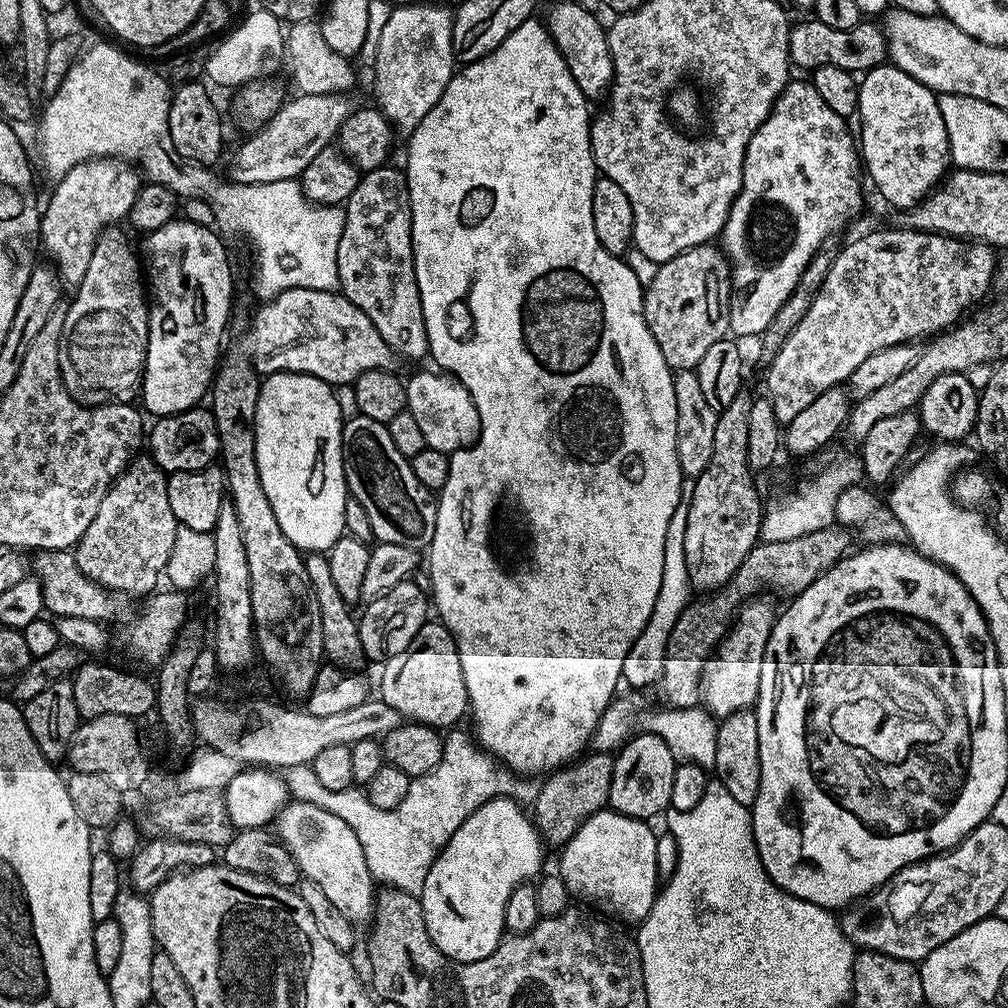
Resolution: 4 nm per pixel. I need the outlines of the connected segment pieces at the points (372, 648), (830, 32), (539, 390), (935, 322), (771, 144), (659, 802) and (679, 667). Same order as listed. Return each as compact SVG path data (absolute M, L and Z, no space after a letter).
M404 579L392 589L386 590L375 599L369 599L364 613L359 613L358 623L360 637L362 638L362 650L369 661L383 662L402 654L410 642L414 642L414 634L422 630L430 616L430 600L424 592L415 584L415 579Z
M809 18L789 27L788 58L795 67L797 64L805 70L818 66L842 66L842 70L847 72L863 74L888 60L888 39L884 37L883 27L876 22L862 22L850 30L834 30L834 26L826 26L826 22Z
M533 18L533 19L530 19L530 20L527 20L527 21L526 21L526 22L522 22L522 26L518 26L518 30L514 30L514 31L513 31L513 32L511 32L511 34L510 34L510 35L508 35L508 36L507 36L507 38L505 38L505 40L503 40L503 42L501 42L501 44L499 44L499 45L498 45L498 47L497 47L497 48L496 48L496 49L495 49L495 50L494 50L494 51L492 51L492 52L491 52L491 53L490 53L490 54L486 54L486 55L485 55L485 56L483 56L483 57L482 57L482 59L480 59L480 60L475 60L475 62L474 62L474 63L473 63L473 64L465 64L465 65L463 65L463 67L461 67L461 68L460 68L460 69L459 69L459 70L456 70L456 71L453 71L453 74L452 74L452 81L451 81L451 82L450 82L450 83L448 83L448 85L447 85L447 86L446 86L446 90L442 90L442 98L438 98L438 102L434 102L434 106L433 106L433 107L432 107L432 109L431 109L431 110L430 110L430 114L426 114L426 118L422 118L422 122L418 122L418 126L417 126L417 127L416 127L416 128L415 128L415 130L414 130L414 131L413 131L413 132L412 132L412 134L411 134L411 136L409 136L409 137L407 137L407 140L406 140L406 144L408 144L408 168L407 168L407 167L406 167L406 175L407 175L407 178L408 178L408 197L409 197L409 198L410 198L410 206L411 206L411 207L412 207L412 253L413 253L413 254L414 254L414 266L415 266L415 267L416 267L416 281L417 281L417 282L418 282L418 294L419 294L419 295L420 295L420 301L421 301L421 302L422 302L422 318L423 318L423 319L424 319L424 321L425 321L425 322L426 322L426 334L427 334L427 335L428 335L428 350L429 350L429 353L430 353L430 356L431 356L431 359L433 359L433 358L434 358L434 359L436 359L436 364L435 364L435 367L436 367L436 368L437 368L437 369L440 369L440 370L443 370L443 371L444 371L444 372L445 372L445 373L448 373L448 374L451 374L451 375L453 375L453 376L455 376L455 377L456 377L456 379L458 379L458 380L460 380L460 381L462 381L462 382L463 382L463 383L464 383L464 385L465 385L465 386L466 386L466 390L467 390L467 391L468 391L468 392L469 392L469 394L471 394L471 396L472 396L472 397L473 397L473 398L474 398L474 406L475 406L475 407L476 407L476 409L477 409L477 410L478 410L478 414L479 414L479 415L480 415L480 435L479 435L479 437L478 437L478 439L477 439L477 441L476 441L476 443L475 443L475 444L473 444L473 445L471 445L471 446L469 446L469 447L467 447L467 448L465 448L465 449L463 449L463 450L461 450L461 451L459 451L459 452L454 452L454 453L451 453L451 456L450 456L450 459L449 459L449 461L448 461L448 477L447 477L447 478L446 478L446 486L445 486L445 487L444 487L444 488L442 488L442 489L440 489L440 491L439 491L439 493L438 493L438 503L437 503L437 505L436 505L436 529L435 529L435 530L434 530L434 534L433 534L433 535L432 535L432 542L431 542L431 544L429 544L429 545L427 545L427 548L426 548L426 566L427 566L427 562L428 562L428 576L429 576L429 578L430 578L430 579L432 579L432 592L431 592L431 588L430 588L430 596L431 596L431 599L432 599L432 600L433 600L433 601L434 601L434 612L435 612L435 615L436 615L436 612L437 612L437 614L438 614L438 615L440 615L440 616L437 616L437 617L438 617L438 620L439 620L439 623L441 623L441 624L445 624L445 625L446 625L446 627L448 627L448 631L449 631L449 632L451 632L451 634L452 634L452 637L453 637L453 638L454 638L454 642L455 642L455 643L456 643L456 649L457 649L457 650L458 650L458 658L459 658L459 659L460 659L460 661L461 661L461 662L462 662L462 678L463 678L463 679L464 679L464 681L465 681L465 682L466 682L466 694L467 694L467 695L468 695L468 706L469 706L469 709L470 709L470 716L473 716L473 718L474 718L474 719L476 719L476 720L477 720L477 724L476 724L476 732L475 732L475 731L474 731L474 740L475 740L475 742L476 742L476 744L477 744L477 745L479 745L479 747L480 747L480 748L482 748L482 749L483 749L483 750L484 750L484 751L485 751L485 752L487 752L487 753L488 753L488 755L489 755L489 756L492 756L492 757L495 757L495 758L497 758L497 760L499 760L499 761L500 761L500 763L501 763L501 764L503 764L503 765L504 765L504 767L505 767L505 768L510 768L510 769L512 769L512 771L513 771L513 772L515 772L515 773L517 773L517 774L532 774L532 773L528 773L528 772L544 772L544 773L543 773L543 774L548 774L548 773L551 773L551 772L552 772L552 771L553 771L553 770L559 770L559 769L561 769L561 768L563 768L563 767L565 767L565 766L567 766L567 765L569 765L569 764L571 764L571 763L573 763L573 761L575 761L575 760L576 760L576 759L577 759L577 757L579 757L579 756L580 756L580 755L581 755L581 753L583 753L583 752L584 752L584 751L585 751L585 749L587 749L587 748L588 748L588 747L589 747L589 740L590 740L590 739L591 739L591 737L592 737L592 736L593 736L593 735L594 735L594 734L595 734L595 730L596 730L596 727L597 727L597 726L598 726L598 724L599 724L599 719L600 719L600 718L602 718L602 714L603 714L603 712L604 712L604 711L605 711L605 710L606 710L606 708L607 708L607 706L608 706L608 704L609 704L609 703L611 703L611 701L612 701L612 700L613 700L613 699L614 699L614 697L615 697L615 696L616 696L616 695L617 695L617 692L618 692L618 689L616 689L616 687L618 687L618 686L619 686L619 685L620 685L620 686L621 686L621 684L622 684L622 662L626 662L626 654L630 654L630 646L634 646L634 642L635 642L635 641L636 641L636 639L637 639L637 638L638 638L638 634L642 634L642 630L643 630L643 629L644 629L644 627L645 627L645 626L646 626L646 622L650 622L650 614L651 614L651 613L652 613L652 611L653 611L653 610L654 610L654 602L655 602L655 600L656 600L656 599L657 599L657 598L658 598L658 586L662 586L662 554L663 554L663 553L664 553L664 551L665 551L665 550L666 550L666 530L667 530L667 529L668 529L668 527L669 527L669 526L670 526L670 518L674 518L674 506L678 506L678 498L679 498L679 497L680 497L680 486L681 486L681 484L683 484L683 483L685 483L685 480L686 480L686 477L684 477L684 475L683 475L683 474L681 474L681 473L680 473L680 467L679 467L679 466L678 466L678 450L677 450L677 449L676 449L676 431L677 431L677 430L678 430L678 402L677 402L677 401L676 401L676 399L675 399L675 398L674 398L674 382L673 382L673 381L672 381L672 377L673 377L673 375L674 375L674 372L673 372L673 369L671 369L671 368L669 368L669 366L668 366L668 363L667 363L667 362L666 362L666 358L662 358L662 350L658 350L658 342L654 342L654 334L650 334L650 326L646 326L646 318L645 318L645 317L644 317L644 290L645 290L645 285L644 285L644 284L643 284L643 283L642 283L642 280L641 280L641 284L640 284L640 280L639 280L639 278L638 278L638 277L636 277L636 276L635 276L635 274L634 274L634 273L632 273L632 268L631 268L631 266L630 266L630 265L628 265L628 264L627 264L627 262L626 262L626 261L627 261L627 259L624 259L624 258L621 258L621 257L618 257L618 256L615 256L615 255L614 255L614 254L610 254L610 253L609 253L609 252L607 252L607 251L606 251L606 250L605 250L605 249L604 249L604 247L603 247L603 246L602 246L602 242L598 242L598 234L594 234L594 214L593 214L593 213L592 213L592 195L593 195L593 194L594 194L594 186L595 186L595 185L596 185L596 182L597 182L597 179L598 179L598 173L597 173L597 170L596 170L596 163L595 163L595 162L594 162L594 158L593 158L593 157L592 157L592 120L591 120L591 119L590 119L590 112L589 112L589 116L588 116L588 107L590 107L590 101L589 101L589 99L588 99L588 97L586 97L586 96L584 96L584 95L583 95L583 94L582 94L582 90L578 90L578 82L574 82L574 74L570 74L570 70L569 70L569 67L568 67L568 66L566 66L566 65L565 65L565 59L564 59L564 58L562 58L562 54L561 54L561 53L560 53L560 51L559 51L559 50L558 50L558 46L557 46L557 45L556 45L556 44L555 44L555 42L553 42L553 41L552 41L552 37L551 37L551 36L549 36L549 34L548 34L548 30L547 30L547 27L545 27L545 25L544 25L544 24L543 24L543 23L541 23L541 21L540 21L540 24L539 24L539 22L538 22L538 20L539 20L539 19L536 19L536 18Z
M907 226L868 232L850 241L841 252L837 251L826 282L822 282L822 290L818 290L818 298L814 298L810 310L806 310L806 318L798 322L794 334L782 342L778 354L767 365L766 396L774 406L780 425L791 422L824 391L843 385L870 354L886 350L886 346L923 341L923 336L935 337L955 325L961 319L960 314L975 300L982 299L988 287L993 287L998 271L995 255L991 244L958 240L941 232L919 232Z
M792 78L789 79L788 85L774 102L766 122L762 122L762 126L758 126L758 130L750 138L750 142L746 146L746 158L742 170L742 186L730 206L730 214L726 218L722 233L722 241L724 240L722 248L728 257L728 263L732 270L732 297L728 303L728 326L733 337L759 337L760 333L766 330L766 326L770 326L770 322L774 322L774 314L778 314L782 302L786 302L786 298L790 298L794 286L798 286L798 278L802 278L802 270L806 270L806 266L811 262L814 253L825 247L829 243L828 239L835 232L842 231L859 214L860 207L864 204L864 196L860 193L862 157L858 151L857 141L854 139L853 129L851 132L848 129L848 124L849 121L845 117L834 114L834 110L830 110L830 106L826 106L826 102L822 102L822 97L818 95L818 90L814 90L811 82L807 79L796 80L796 78Z
M644 732L633 736L615 753L607 807L635 820L651 821L651 816L658 815L660 811L663 813L670 805L677 763L662 738Z
M829 526L818 530L817 532L811 532L810 534L802 534L802 538L794 538L793 540L787 540L786 542L760 542L757 543L755 548L750 550L750 554L746 554L746 558L742 562L742 566L738 566L738 570L734 573L728 582L724 584L721 588L716 589L715 592L711 594L701 595L699 598L693 599L689 604L684 607L682 614L678 618L678 622L674 622L674 630L670 634L668 639L668 645L666 646L666 662L662 666L662 674L658 681L658 689L664 695L663 703L670 708L695 708L701 703L702 697L700 694L700 675L704 673L704 661L708 659L709 656L715 653L716 649L719 648L721 640L724 639L728 634L729 628L732 627L733 620L736 619L736 613L748 603L749 600L759 597L761 594L768 594L764 592L781 592L782 595L788 596L787 598L795 598L800 595L800 593L807 590L813 582L819 578L823 572L830 570L837 564L840 560L843 560L846 553L849 551L848 548L848 536L850 537L849 529L843 526Z

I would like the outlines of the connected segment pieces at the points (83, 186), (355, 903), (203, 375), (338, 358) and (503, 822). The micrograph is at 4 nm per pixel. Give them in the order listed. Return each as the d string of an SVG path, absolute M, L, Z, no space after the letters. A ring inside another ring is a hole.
M111 156L83 160L58 181L56 189L43 205L40 214L39 243L48 251L47 259L60 275L63 287L75 290L86 278L90 258L94 258L96 239L106 228L119 225L134 206L134 198L142 187L142 176L131 163Z
M292 800L279 812L274 821L274 831L280 843L290 850L294 862L300 867L300 875L306 881L317 884L315 887L354 926L371 921L374 916L377 885L367 868L366 855L358 837L336 814L324 810L322 806L311 805L310 802Z
M180 218L147 237L146 272L150 277L150 292L154 303L148 314L148 345L140 396L144 400L143 411L148 411L152 418L173 416L197 407L203 401L200 399L203 396L205 399L212 387L218 361L222 356L220 343L224 340L224 327L232 312L232 268L228 265L223 242L214 233L212 228L189 224Z
M291 288L282 294L278 294L273 300L263 301L259 305L261 308L252 316L252 325L248 328L248 348L252 365L255 366L257 373L261 377L272 376L276 372L297 372L298 374L306 374L318 378L322 382L333 386L351 386L356 383L356 379L362 374L366 374L366 370L378 370L386 368L389 370L395 369L398 363L396 352L388 345L386 340L382 338L382 334L378 334L378 330L374 326L374 322L370 322L370 318L366 318L366 314L362 314L362 310L358 310L358 306L354 306L354 302L350 302L339 291L333 290L314 290L313 288Z
M502 799L485 802L480 809L474 810L462 822L457 832L433 861L429 873L426 874L424 889L418 897L424 911L426 930L434 946L438 946L442 954L446 954L460 964L478 962L494 954L494 950L499 946L506 932L504 911L511 892L515 890L516 885L541 875L540 859L543 858L545 849L542 847L535 823L529 819L526 812L524 817L524 812L525 809L515 800Z

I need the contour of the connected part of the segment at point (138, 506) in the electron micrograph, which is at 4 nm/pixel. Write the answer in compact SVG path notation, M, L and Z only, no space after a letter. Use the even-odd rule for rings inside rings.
M140 454L128 463L128 467L121 472L120 477L112 483L108 493L102 498L102 506L98 506L98 514L94 514L94 522L90 522L90 526L86 526L86 534L82 534L80 543L74 549L76 564L82 570L82 574L86 574L86 578L90 578L95 584L107 590L112 594L125 594L124 592L133 592L141 598L147 597L149 594L157 591L158 585L162 577L165 575L167 560L171 557L171 551L174 550L175 532L177 530L177 522L174 518L174 510L170 510L170 494L168 493L168 476L156 464L151 455Z

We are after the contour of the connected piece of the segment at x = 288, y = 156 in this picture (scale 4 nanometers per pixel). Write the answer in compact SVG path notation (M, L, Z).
M345 93L298 94L281 104L278 111L238 150L231 181L236 184L261 184L299 179L315 155L329 147L339 135L342 122L356 109L353 97Z

